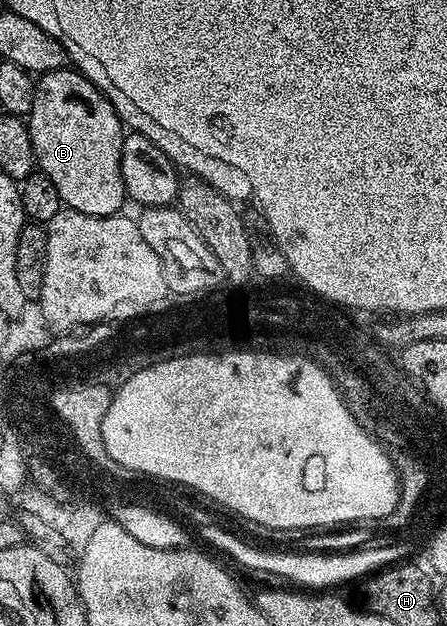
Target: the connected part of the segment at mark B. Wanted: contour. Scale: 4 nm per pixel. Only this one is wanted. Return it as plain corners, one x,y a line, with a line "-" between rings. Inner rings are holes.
71,67
44,73
36,80
33,107
25,118
33,139
35,164
57,187
60,202
85,215
113,217
128,200
121,179
125,126
104,93

